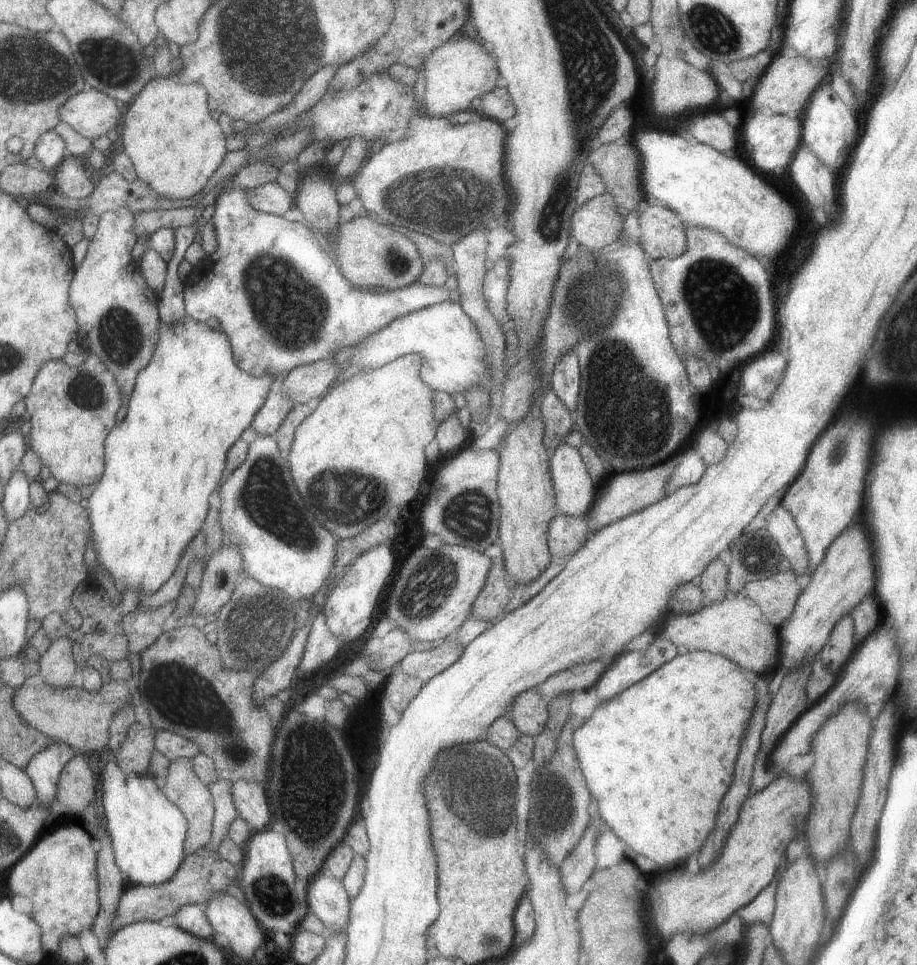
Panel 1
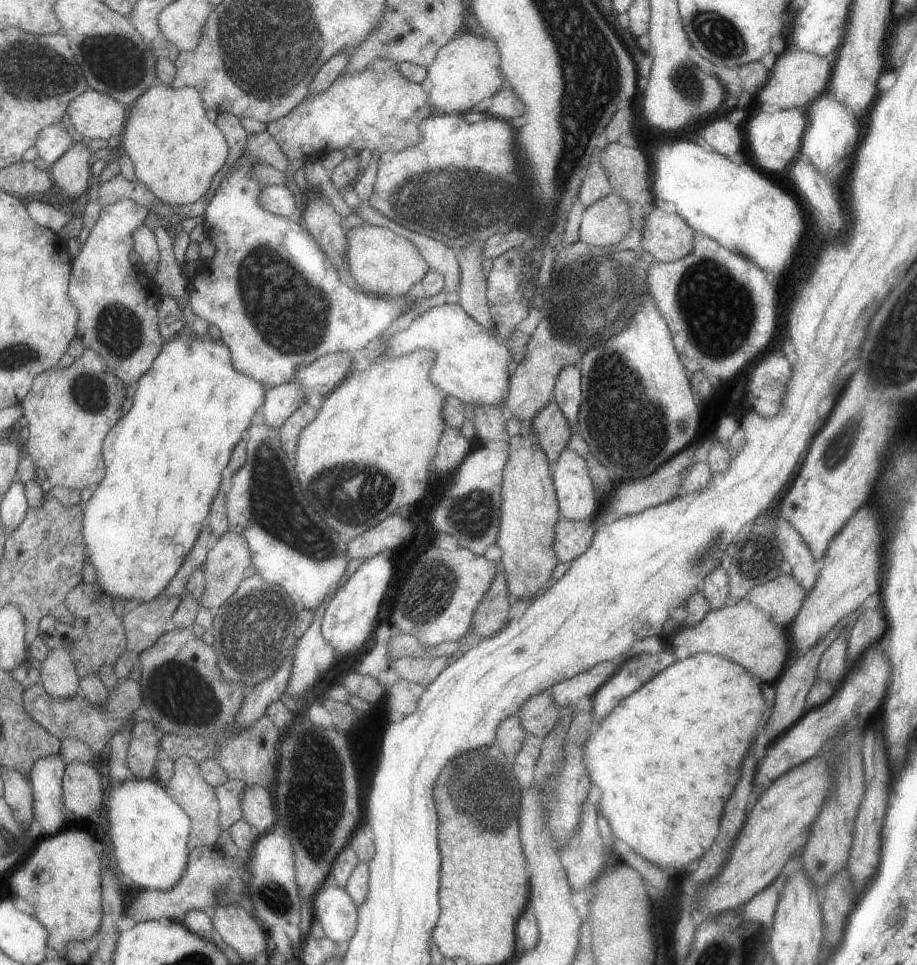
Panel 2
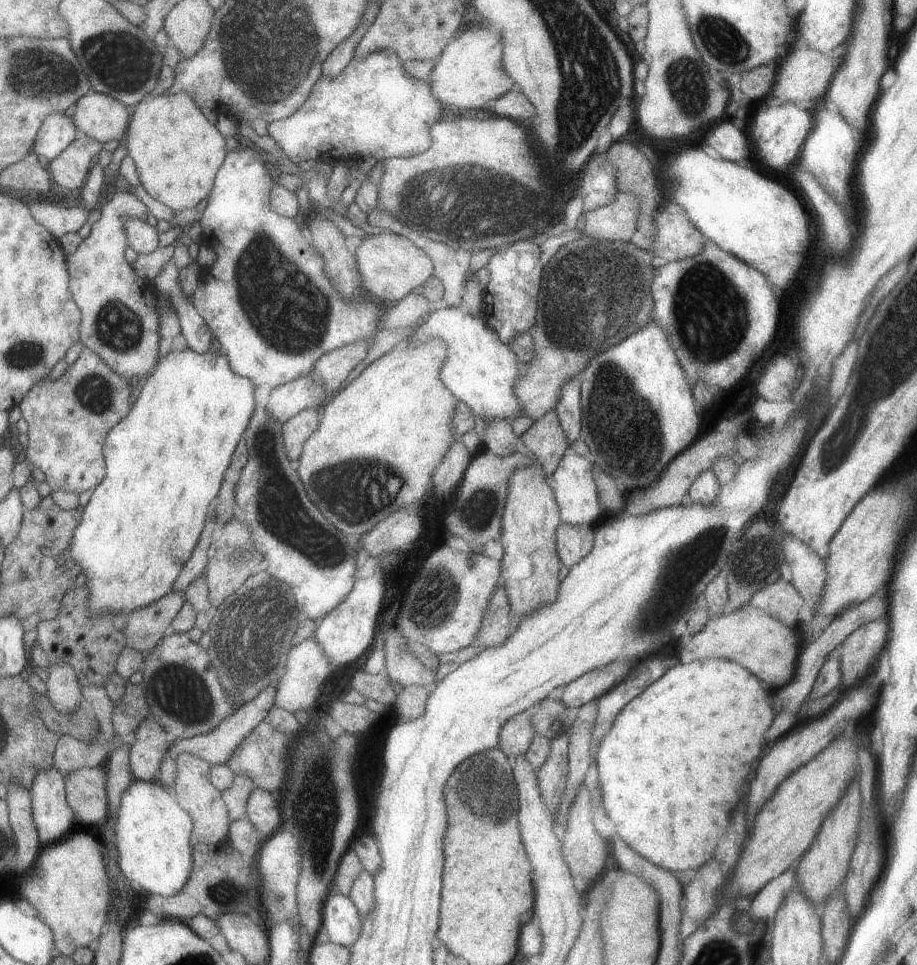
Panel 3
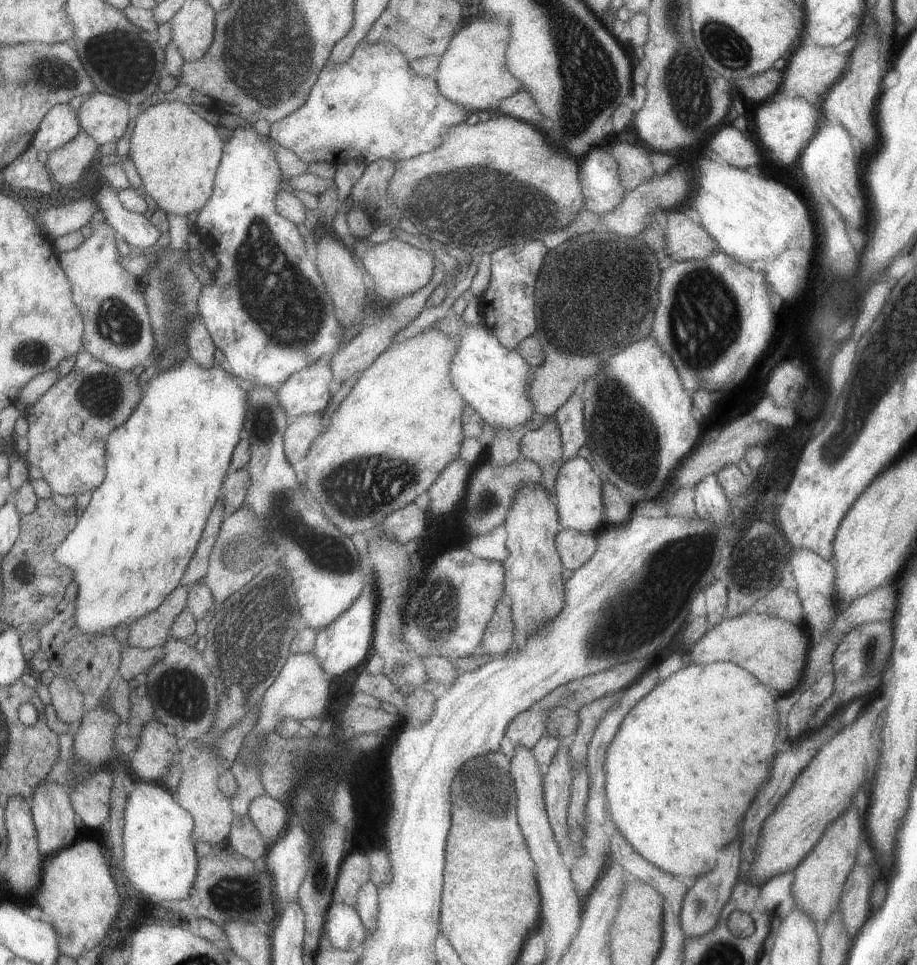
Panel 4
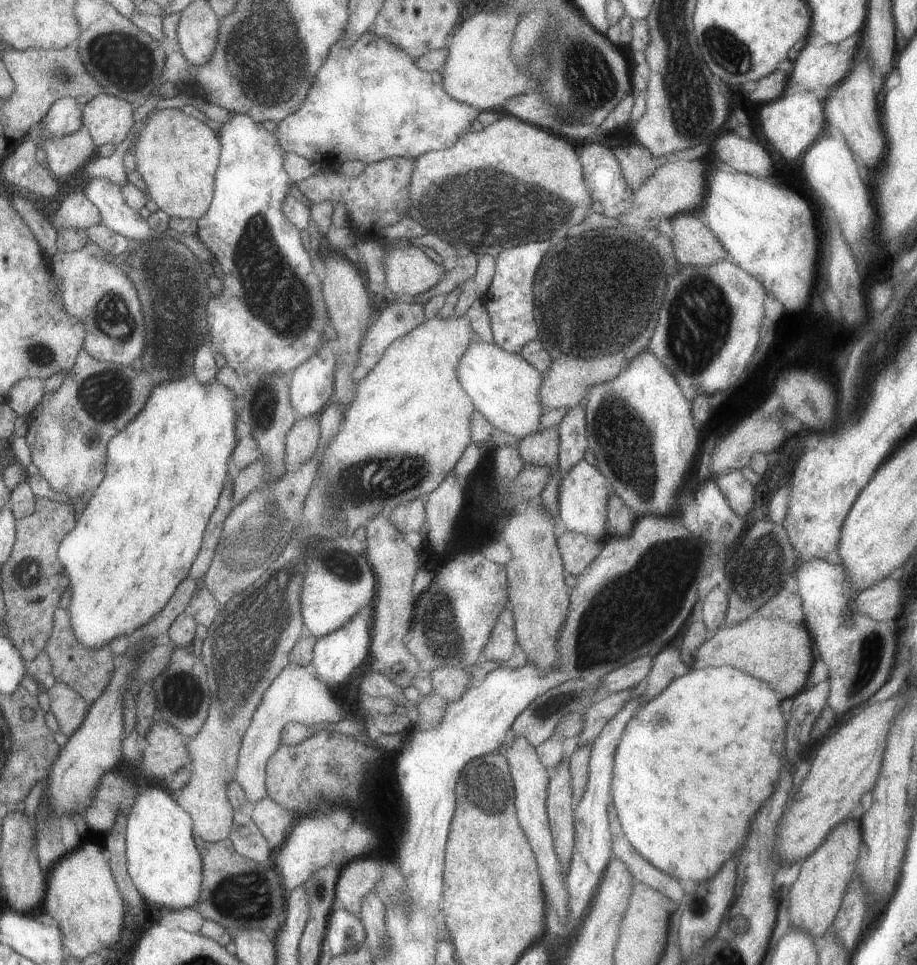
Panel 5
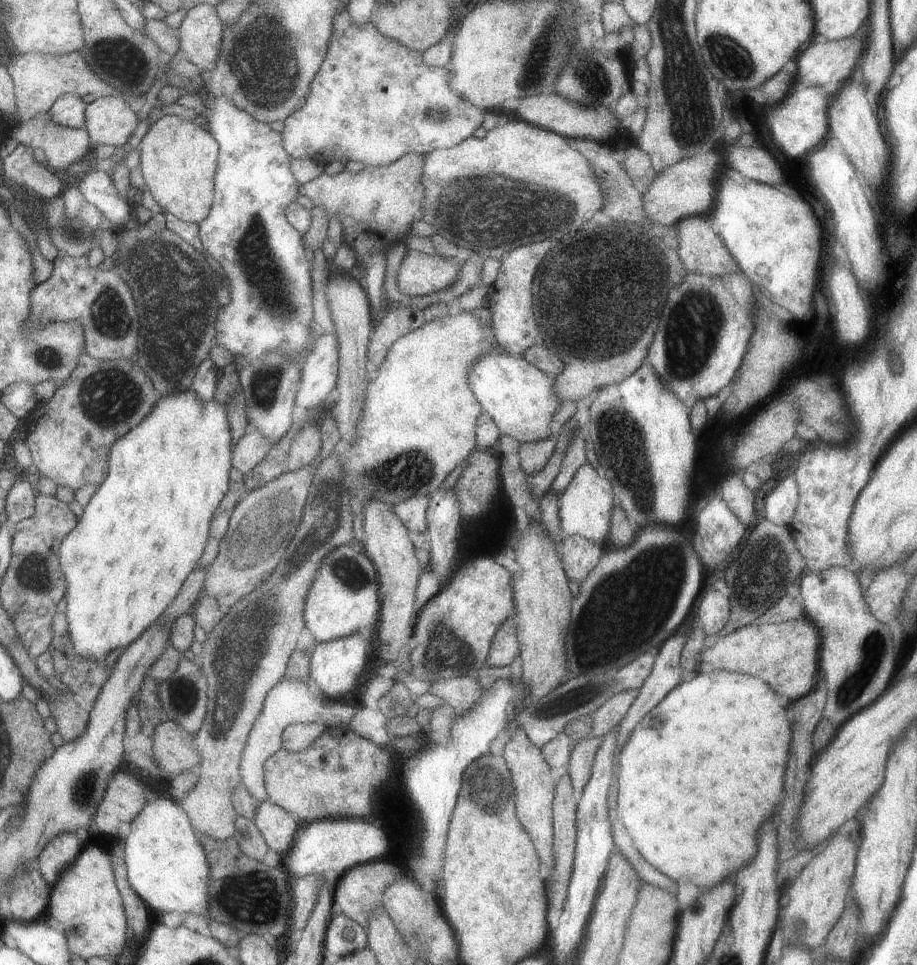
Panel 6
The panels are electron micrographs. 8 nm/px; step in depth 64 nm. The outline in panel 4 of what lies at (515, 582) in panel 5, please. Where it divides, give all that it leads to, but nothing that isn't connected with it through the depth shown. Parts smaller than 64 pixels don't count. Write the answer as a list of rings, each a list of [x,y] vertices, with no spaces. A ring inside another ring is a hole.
[[[519,482],[509,512],[503,520],[505,530],[505,550],[507,558],[503,560],[503,592],[509,602],[515,630],[529,632],[541,620],[553,616],[563,602],[563,580],[561,580],[561,560],[555,548],[557,532],[561,530],[557,506],[551,490],[543,482]]]

